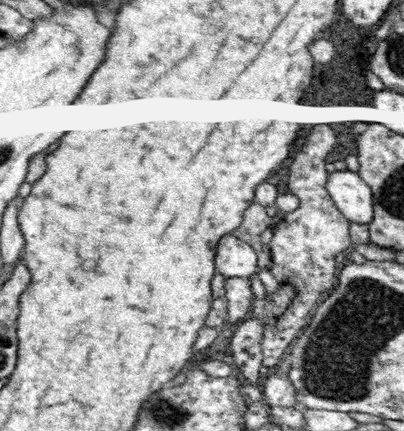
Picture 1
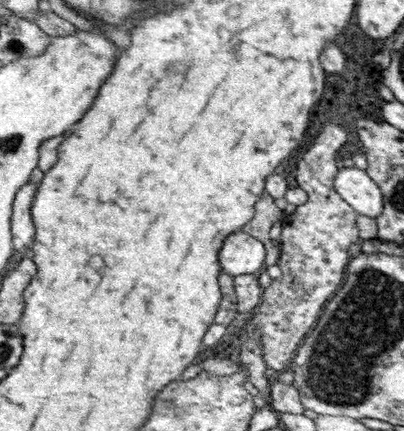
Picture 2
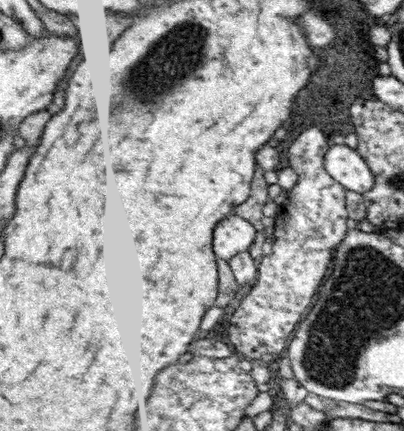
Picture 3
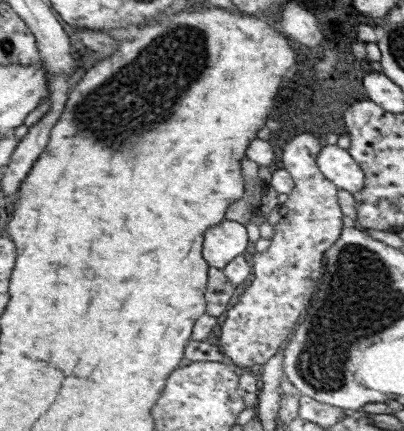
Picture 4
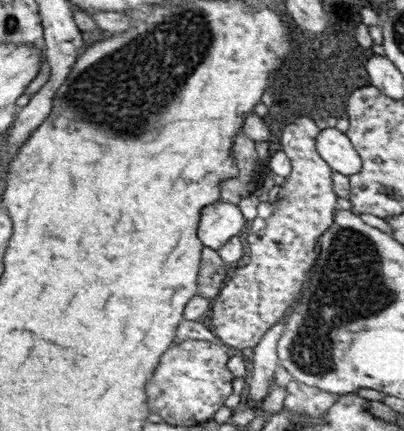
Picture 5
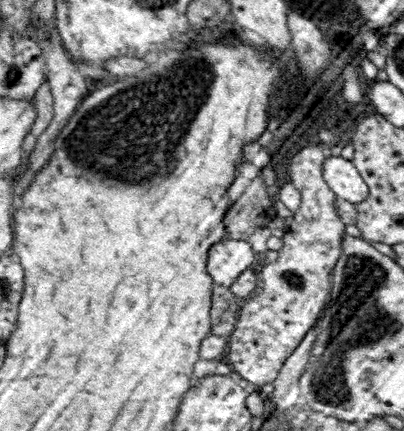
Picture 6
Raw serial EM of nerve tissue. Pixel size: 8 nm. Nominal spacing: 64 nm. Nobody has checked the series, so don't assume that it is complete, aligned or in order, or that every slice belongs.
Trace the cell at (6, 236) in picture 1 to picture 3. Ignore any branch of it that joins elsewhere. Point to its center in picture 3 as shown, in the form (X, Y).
(6, 185)

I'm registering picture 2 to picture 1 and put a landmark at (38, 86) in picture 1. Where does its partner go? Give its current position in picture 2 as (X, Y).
(49, 97)

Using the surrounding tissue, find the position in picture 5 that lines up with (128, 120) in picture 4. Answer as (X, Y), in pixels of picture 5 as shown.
(127, 95)

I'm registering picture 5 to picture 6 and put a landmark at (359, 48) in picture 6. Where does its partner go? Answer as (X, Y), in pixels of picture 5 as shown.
(360, 20)

